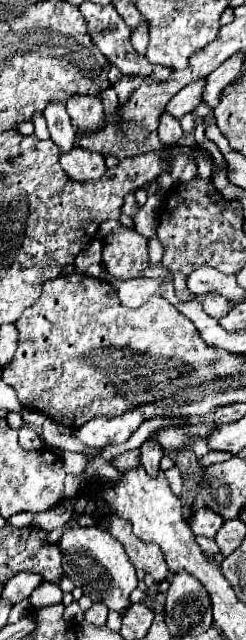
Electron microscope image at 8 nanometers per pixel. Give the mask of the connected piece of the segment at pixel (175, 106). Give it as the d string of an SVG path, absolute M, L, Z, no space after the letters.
M196 81L184 87L184 91L178 91L178 95L174 95L170 99L170 103L164 107L164 113L174 115L174 119L184 117L186 113L194 111L194 107L200 103L200 95L202 95L202 85L204 81Z

